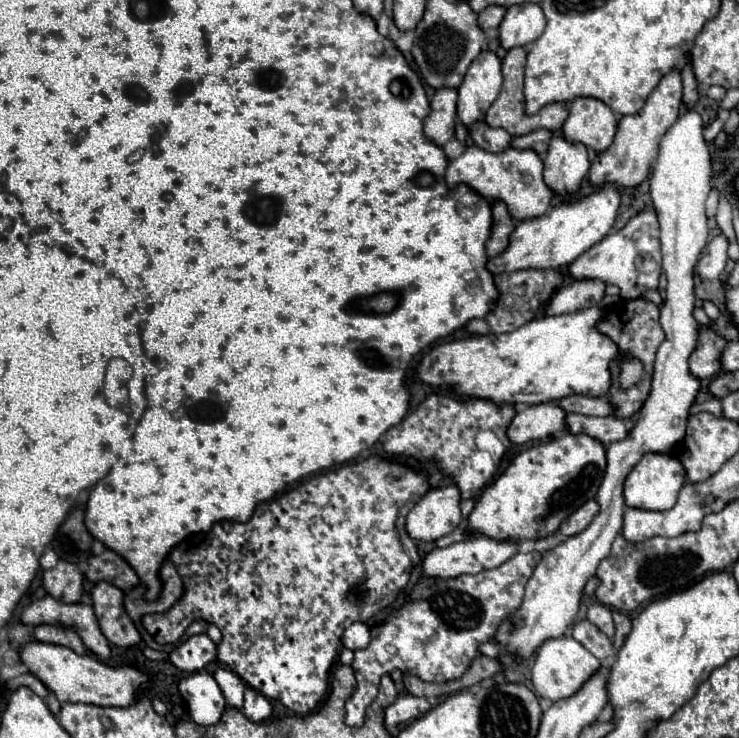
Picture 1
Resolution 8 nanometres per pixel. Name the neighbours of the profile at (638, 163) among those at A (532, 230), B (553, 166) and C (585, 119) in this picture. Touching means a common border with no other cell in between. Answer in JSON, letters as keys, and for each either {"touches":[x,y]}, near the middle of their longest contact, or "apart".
{"A":{"touches":[609,185]},"B":{"touches":[589,168]},"C":{"touches":[611,140]}}

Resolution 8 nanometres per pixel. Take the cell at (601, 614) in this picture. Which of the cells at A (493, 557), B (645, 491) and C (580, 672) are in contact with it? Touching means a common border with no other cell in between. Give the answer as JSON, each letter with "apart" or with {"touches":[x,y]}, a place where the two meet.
{"A":"apart","B":"apart","C":"apart"}

